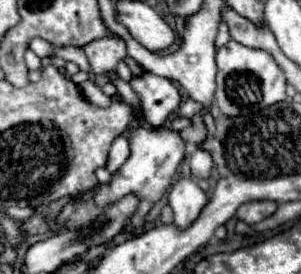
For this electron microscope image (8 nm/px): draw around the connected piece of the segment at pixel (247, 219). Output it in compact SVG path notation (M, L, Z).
M256 201L256 203L248 203L248 205L240 207L236 217L242 219L244 223L252 225L252 223L260 223L262 219L274 215L276 209L278 209L278 205L272 203L272 201Z

